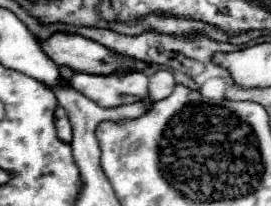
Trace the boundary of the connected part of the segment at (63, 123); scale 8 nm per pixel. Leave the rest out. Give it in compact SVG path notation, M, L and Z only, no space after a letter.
M57 108L55 110L55 126L57 126L57 136L63 142L71 142L71 124L69 124L69 116L65 112L65 108Z

